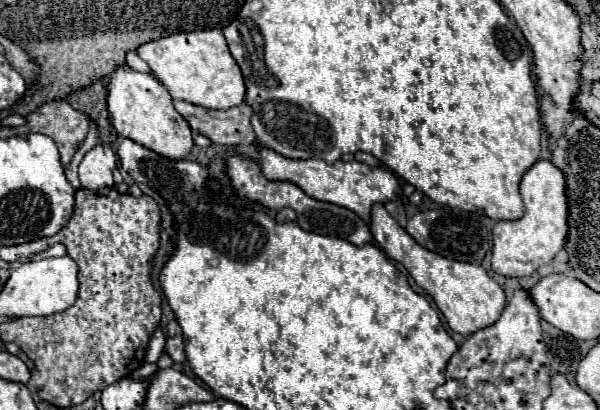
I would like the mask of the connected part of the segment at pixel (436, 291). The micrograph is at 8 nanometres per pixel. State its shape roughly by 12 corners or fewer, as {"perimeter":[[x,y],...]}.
{"perimeter":[[384,209],[372,235],[460,335],[498,321],[504,289],[482,265],[420,247]]}

